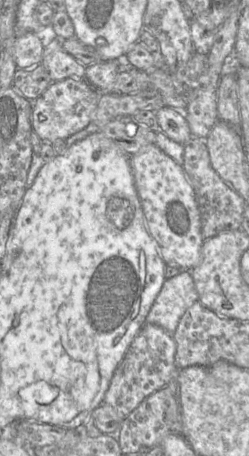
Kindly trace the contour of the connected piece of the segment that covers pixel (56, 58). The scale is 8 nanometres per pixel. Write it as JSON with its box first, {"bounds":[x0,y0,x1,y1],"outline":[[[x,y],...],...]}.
{"bounds":[40,38,86,82],"outline":[[[54,38],[44,47],[40,64],[45,67],[52,82],[68,77],[77,79],[85,77],[86,66],[67,53],[58,38]]]}

